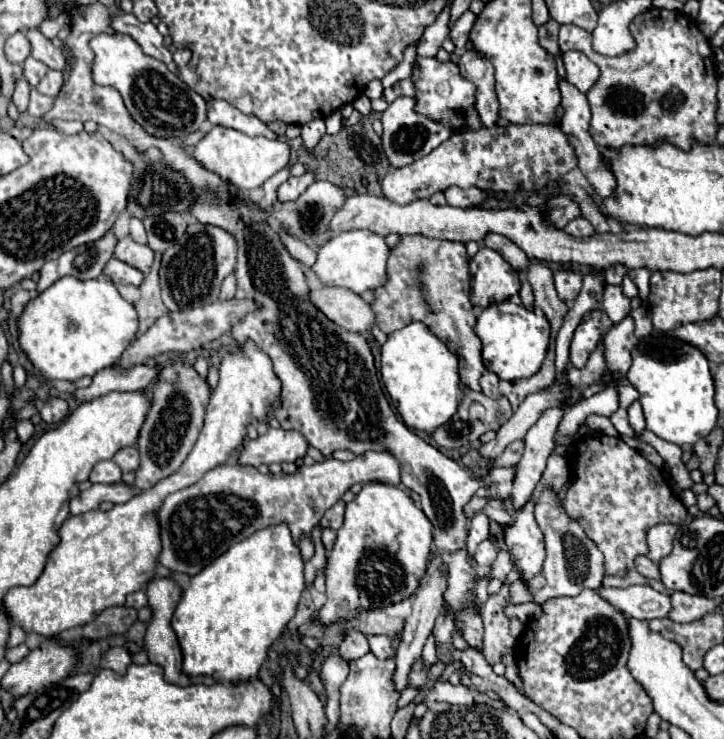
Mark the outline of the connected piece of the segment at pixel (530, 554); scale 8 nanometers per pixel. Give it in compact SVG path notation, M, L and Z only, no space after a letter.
M507 496L503 500L503 508L513 516L513 524L501 526L505 544L515 562L515 568L521 568L523 572L523 582L529 582L529 578L541 572L545 556L543 532L539 532L533 516L535 502L529 500L523 504L523 508L515 508L511 504L511 496Z

